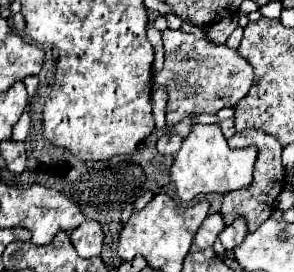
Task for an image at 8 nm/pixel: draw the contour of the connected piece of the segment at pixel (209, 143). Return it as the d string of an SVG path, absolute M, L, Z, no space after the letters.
M194 124L188 138L184 138L180 152L172 164L172 180L176 184L178 198L190 202L200 194L228 194L252 184L252 170L256 162L256 148L248 146L242 150L232 150L226 144L226 138L220 126Z

